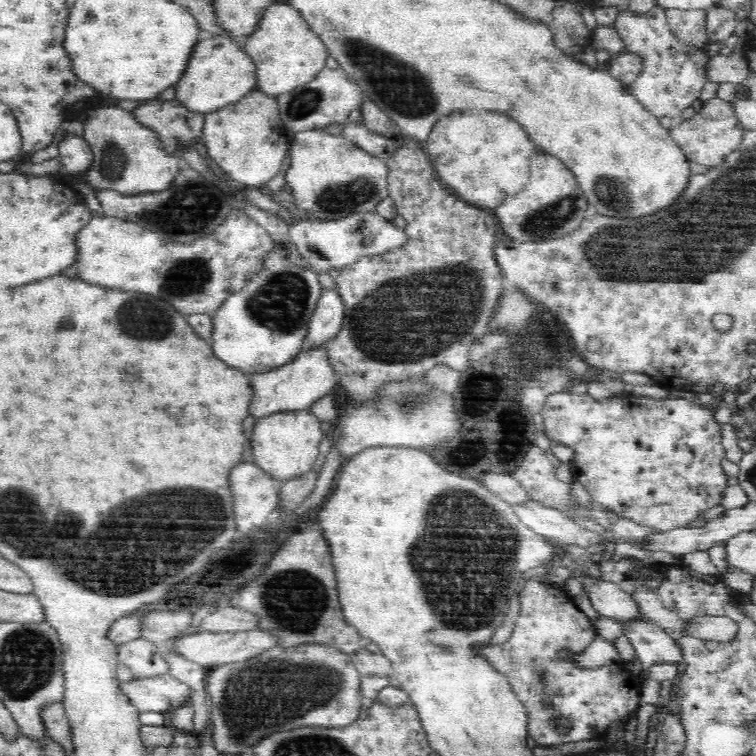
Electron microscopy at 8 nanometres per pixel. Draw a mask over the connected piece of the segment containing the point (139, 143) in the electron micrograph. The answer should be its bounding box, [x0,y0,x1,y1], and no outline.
[80,107,184,196]

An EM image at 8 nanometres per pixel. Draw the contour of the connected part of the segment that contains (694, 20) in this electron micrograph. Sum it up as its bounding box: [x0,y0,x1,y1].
[665,10,709,49]

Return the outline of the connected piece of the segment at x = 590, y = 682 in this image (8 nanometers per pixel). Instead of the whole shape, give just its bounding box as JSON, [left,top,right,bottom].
[479,580,643,748]

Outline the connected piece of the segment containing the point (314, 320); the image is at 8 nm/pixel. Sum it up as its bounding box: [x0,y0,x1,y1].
[305,289,343,347]

